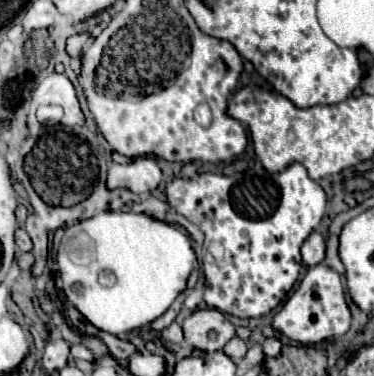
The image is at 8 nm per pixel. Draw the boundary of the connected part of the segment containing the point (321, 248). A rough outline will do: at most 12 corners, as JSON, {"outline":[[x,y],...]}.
{"outline":[[313,230],[301,246],[307,266],[325,258],[325,238]]}

